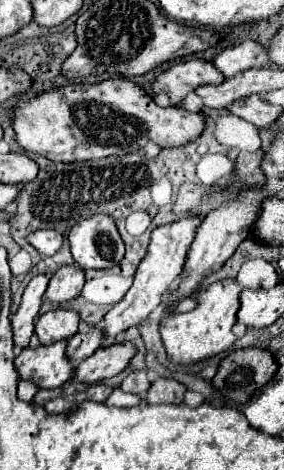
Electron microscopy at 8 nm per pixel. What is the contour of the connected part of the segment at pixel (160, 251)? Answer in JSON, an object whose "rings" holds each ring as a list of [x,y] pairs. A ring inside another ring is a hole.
{"rings":[[[183,217],[183,219],[179,219],[179,221],[171,223],[171,225],[159,226],[157,229],[153,229],[151,243],[149,243],[147,253],[145,253],[145,257],[141,259],[141,263],[139,263],[139,267],[135,271],[135,279],[133,279],[131,289],[103,317],[103,335],[105,335],[105,343],[103,345],[113,343],[119,333],[127,331],[129,327],[139,325],[141,321],[145,321],[157,309],[157,305],[161,303],[161,295],[165,291],[169,291],[173,281],[183,271],[185,253],[187,253],[191,241],[193,241],[193,233],[195,233],[199,223],[201,223],[201,217]]]}

